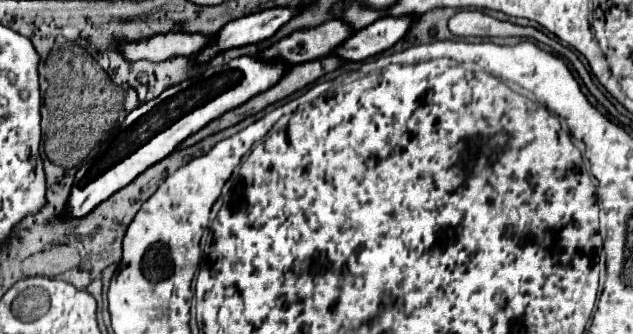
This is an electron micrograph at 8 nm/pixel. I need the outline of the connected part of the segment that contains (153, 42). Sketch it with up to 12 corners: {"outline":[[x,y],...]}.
{"outline":[[168,33],[124,43],[128,61],[166,61],[196,55],[210,37]]}

